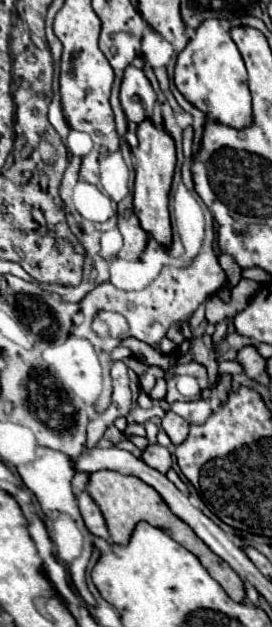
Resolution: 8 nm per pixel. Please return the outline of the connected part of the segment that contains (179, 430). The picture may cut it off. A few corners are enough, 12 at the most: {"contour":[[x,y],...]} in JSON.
{"contour":[[173,411],[165,413],[163,429],[175,447],[189,435],[189,423]]}

